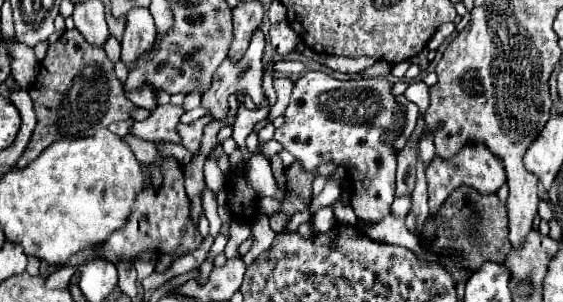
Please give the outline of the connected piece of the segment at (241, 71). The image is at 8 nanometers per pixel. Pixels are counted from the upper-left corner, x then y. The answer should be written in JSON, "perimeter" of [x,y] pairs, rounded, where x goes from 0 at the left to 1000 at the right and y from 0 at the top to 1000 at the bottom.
{"perimeter":[[[455,96],[455,109],[448,116],[444,129],[444,149],[437,162],[437,175],[430,182],[430,195],[423,209],[412,209],[409,195],[401,195],[398,209],[391,209],[387,235],[380,242],[380,262],[377,262],[377,295],[366,301],[357,318],[359,354],[369,354],[373,361],[373,381],[380,394],[398,394],[401,374],[405,374],[405,321],[419,301],[432,298],[446,321],[448,334],[460,348],[471,315],[465,291],[465,248],[469,248],[469,222],[465,222],[465,175],[469,175],[469,149],[472,149],[472,129],[469,129],[469,109],[462,96]]]}

